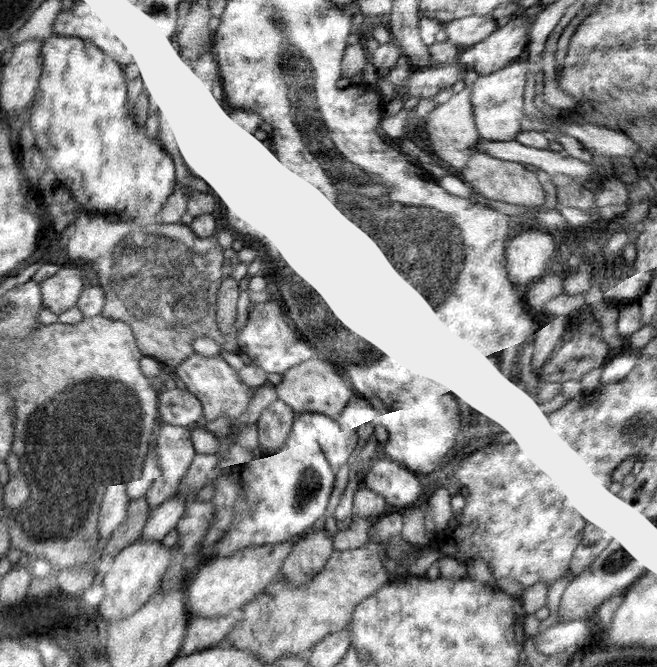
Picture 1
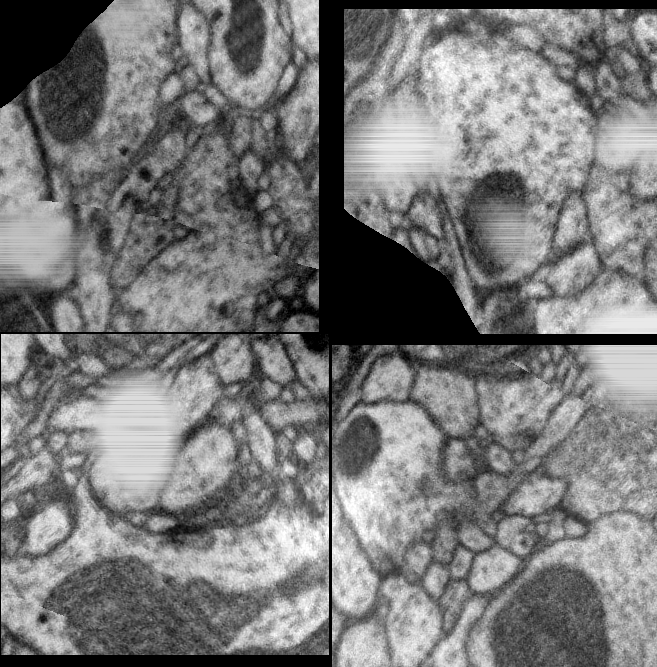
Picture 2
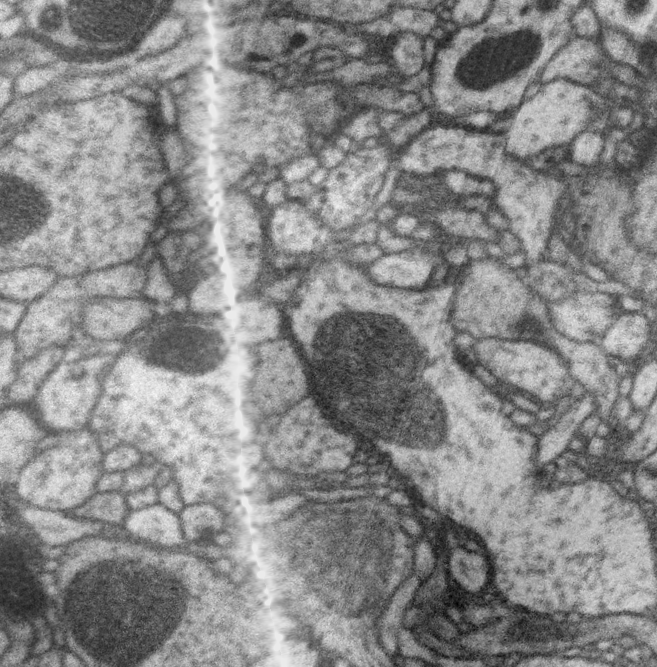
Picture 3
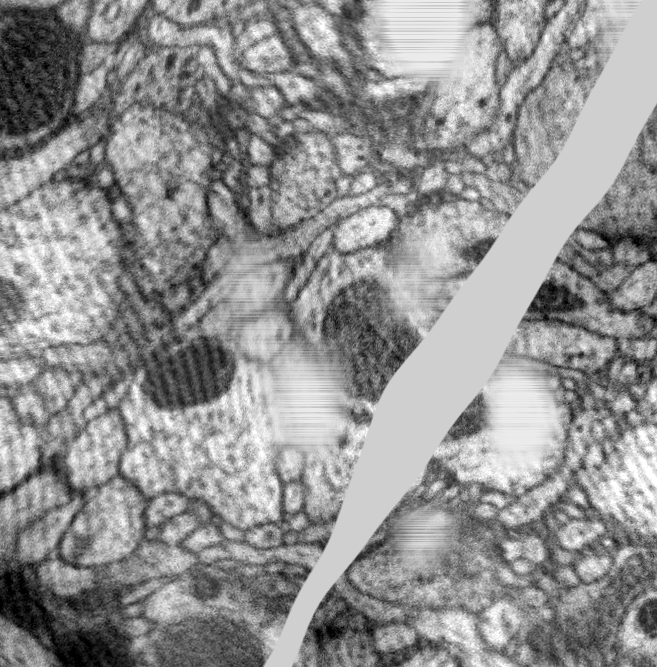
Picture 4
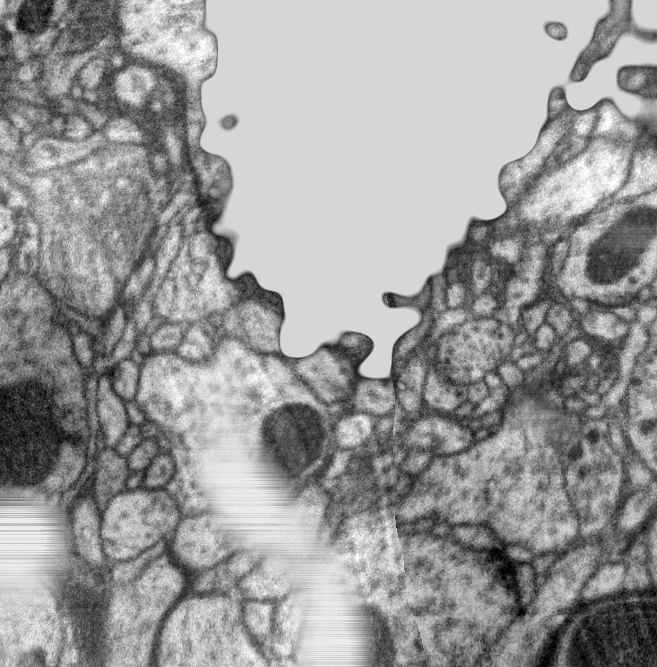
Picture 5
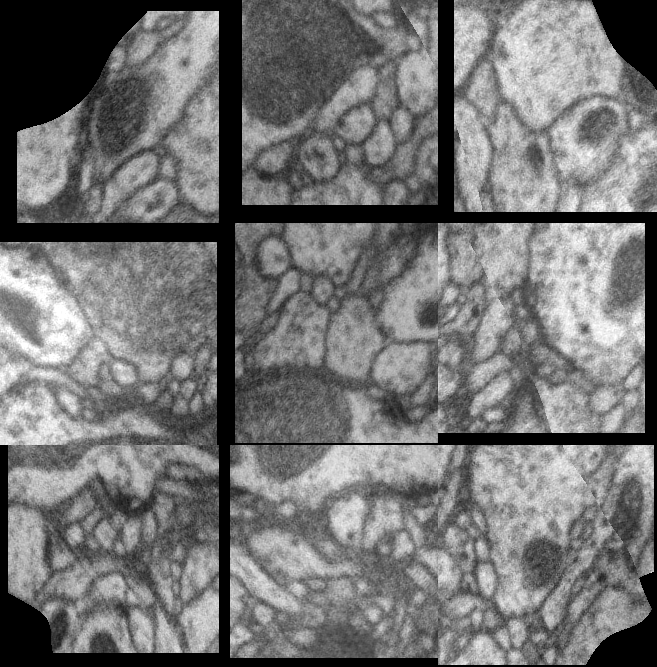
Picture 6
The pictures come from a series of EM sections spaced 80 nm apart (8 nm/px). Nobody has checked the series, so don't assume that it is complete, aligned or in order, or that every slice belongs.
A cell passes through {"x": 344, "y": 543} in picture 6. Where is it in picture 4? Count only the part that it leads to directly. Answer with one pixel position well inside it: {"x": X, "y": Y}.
{"x": 373, "y": 225}

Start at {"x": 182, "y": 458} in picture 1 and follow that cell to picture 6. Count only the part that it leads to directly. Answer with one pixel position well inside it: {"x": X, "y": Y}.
{"x": 354, "y": 128}

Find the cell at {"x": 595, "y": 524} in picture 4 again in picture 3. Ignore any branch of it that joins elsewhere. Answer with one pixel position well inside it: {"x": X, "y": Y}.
{"x": 470, "y": 570}

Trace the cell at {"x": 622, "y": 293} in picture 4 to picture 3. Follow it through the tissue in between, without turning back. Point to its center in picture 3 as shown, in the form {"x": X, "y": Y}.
{"x": 625, "y": 339}

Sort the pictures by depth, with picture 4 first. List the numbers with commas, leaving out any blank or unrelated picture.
4, 5, 3, 2, 1, 6

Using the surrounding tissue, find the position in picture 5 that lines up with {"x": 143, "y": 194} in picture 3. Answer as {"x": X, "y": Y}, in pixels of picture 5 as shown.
{"x": 429, "y": 546}

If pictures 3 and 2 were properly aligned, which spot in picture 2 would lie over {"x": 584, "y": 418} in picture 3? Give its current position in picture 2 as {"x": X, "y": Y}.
{"x": 274, "y": 446}

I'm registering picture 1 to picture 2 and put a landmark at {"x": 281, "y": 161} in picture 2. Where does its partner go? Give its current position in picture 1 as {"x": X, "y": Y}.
{"x": 597, "y": 345}

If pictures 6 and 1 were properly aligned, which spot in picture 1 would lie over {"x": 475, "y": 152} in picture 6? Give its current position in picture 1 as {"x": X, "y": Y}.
{"x": 248, "y": 582}

